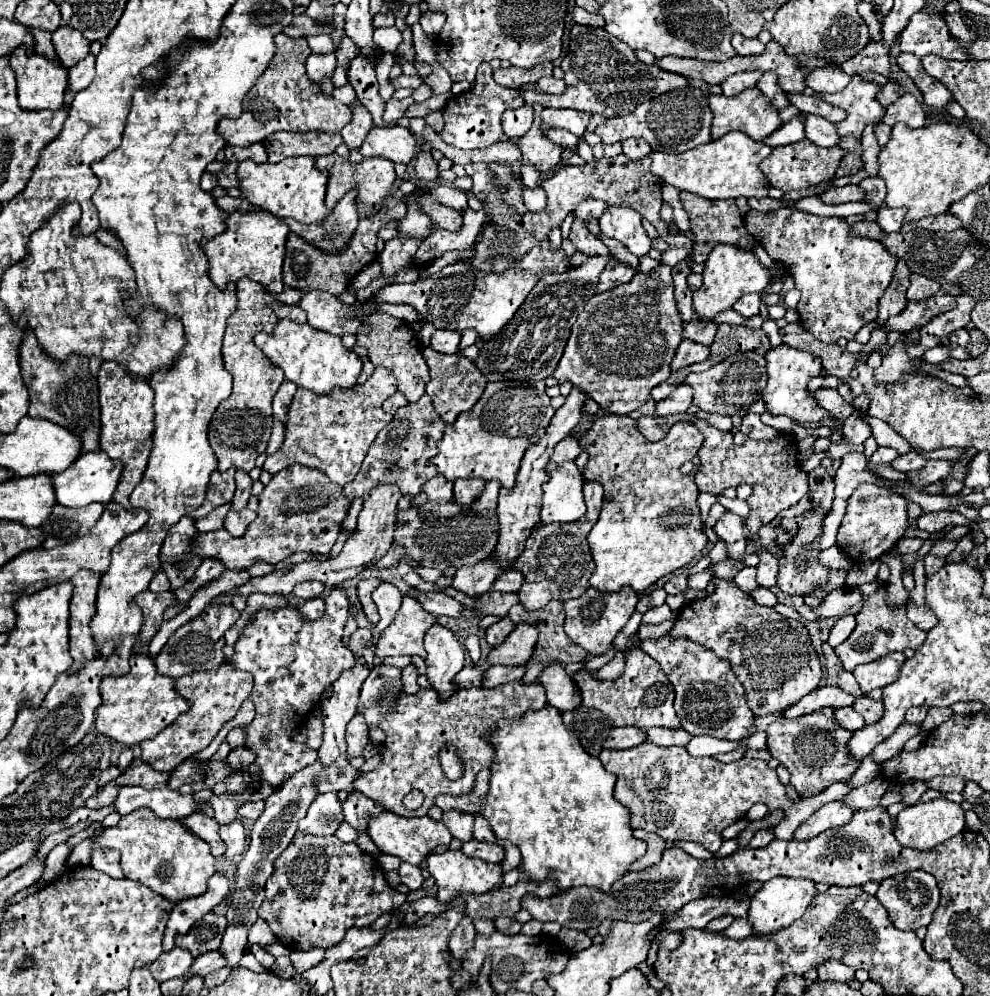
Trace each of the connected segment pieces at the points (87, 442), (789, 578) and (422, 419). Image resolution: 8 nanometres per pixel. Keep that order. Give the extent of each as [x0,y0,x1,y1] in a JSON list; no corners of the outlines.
[[21,330,99,452],[757,468,835,596],[343,394,445,500]]

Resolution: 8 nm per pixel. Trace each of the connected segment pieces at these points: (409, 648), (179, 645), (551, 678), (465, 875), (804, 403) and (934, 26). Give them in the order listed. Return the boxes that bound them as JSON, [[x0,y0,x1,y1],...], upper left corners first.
[[375,597,435,658],[155,606,239,678],[539,662,581,710],[427,850,501,904],[761,344,835,424],[899,10,969,60]]

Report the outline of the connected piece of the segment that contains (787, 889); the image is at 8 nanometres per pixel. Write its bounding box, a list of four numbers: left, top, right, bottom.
[747,878,815,936]

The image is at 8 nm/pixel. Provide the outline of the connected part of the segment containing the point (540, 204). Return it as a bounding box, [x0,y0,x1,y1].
[523,186,547,212]

